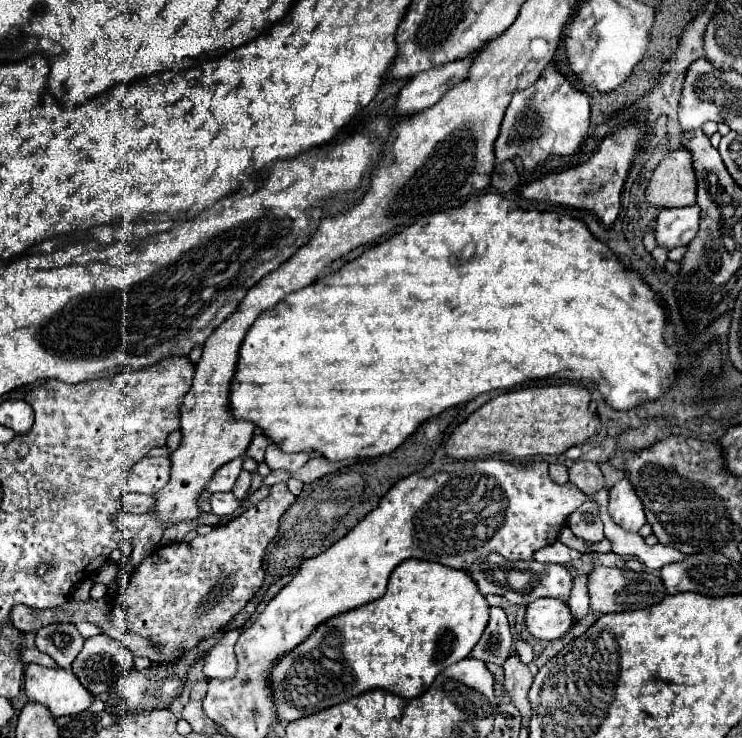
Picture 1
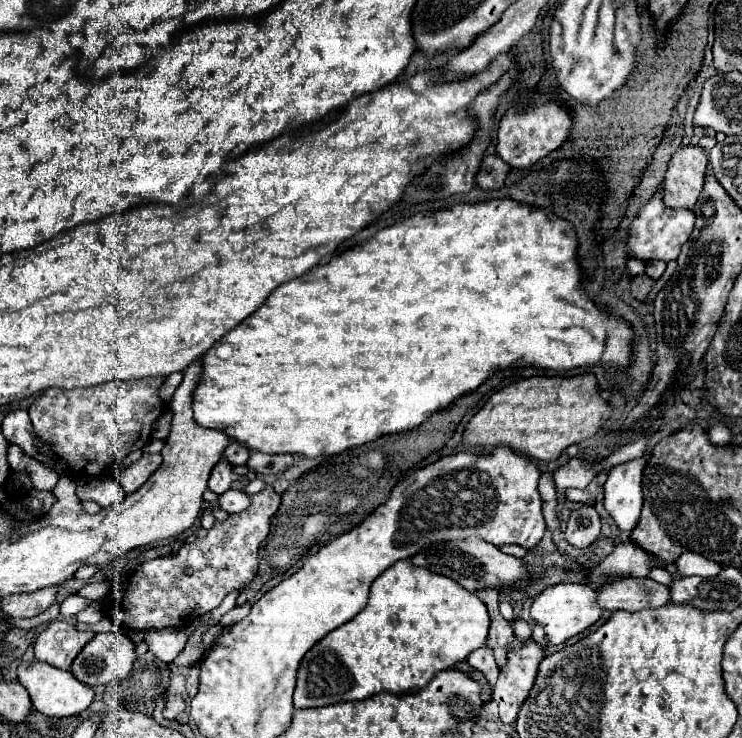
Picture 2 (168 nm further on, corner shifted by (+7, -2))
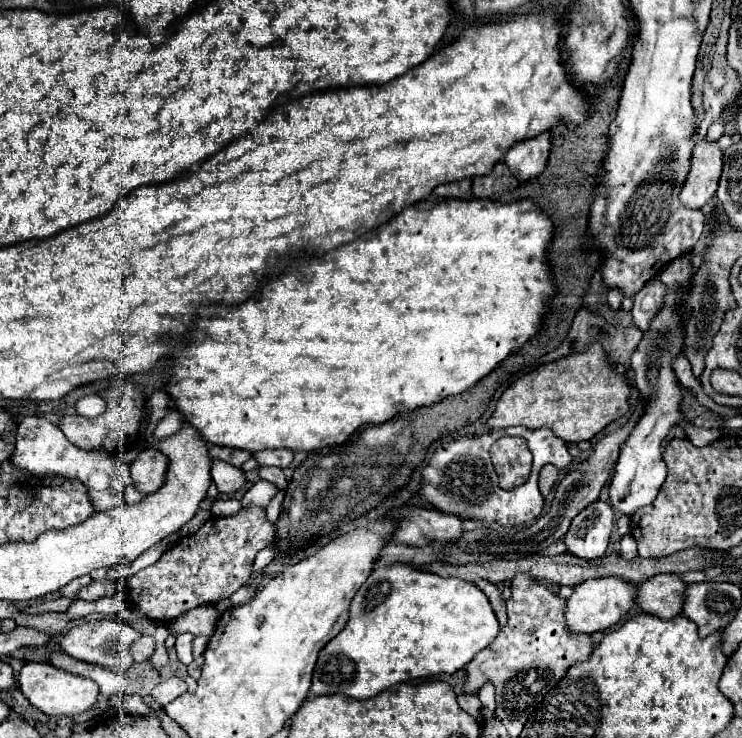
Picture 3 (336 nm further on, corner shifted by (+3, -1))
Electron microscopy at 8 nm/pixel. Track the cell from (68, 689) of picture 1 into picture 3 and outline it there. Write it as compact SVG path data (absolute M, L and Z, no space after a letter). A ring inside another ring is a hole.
M25 663L23 669L19 671L17 685L19 685L21 693L31 701L33 707L37 707L45 715L53 715L53 717L63 717L63 715L73 717L73 715L85 713L89 707L95 705L95 701L99 697L99 687L95 681L81 677L81 675L67 673L67 671L47 665L47 663Z

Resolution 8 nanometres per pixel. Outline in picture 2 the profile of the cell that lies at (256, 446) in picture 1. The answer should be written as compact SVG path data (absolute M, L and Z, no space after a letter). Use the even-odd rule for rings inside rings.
M231 440L229 446L225 448L225 454L223 454L223 456L225 456L233 466L237 466L237 464L247 464L247 460L249 460L249 448L243 446L241 442Z

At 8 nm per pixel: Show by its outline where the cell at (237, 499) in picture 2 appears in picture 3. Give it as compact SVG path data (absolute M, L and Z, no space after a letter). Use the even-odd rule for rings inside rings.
M257 481L245 495L243 495L243 499L241 499L241 503L243 503L243 507L265 507L273 497L275 497L275 493L277 493L279 489L273 485L273 483L269 483L269 481Z

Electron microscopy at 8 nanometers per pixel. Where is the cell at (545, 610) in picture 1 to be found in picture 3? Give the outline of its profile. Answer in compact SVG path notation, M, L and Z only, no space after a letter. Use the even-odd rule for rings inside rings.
M601 577L601 579L589 579L575 587L573 595L567 599L565 619L571 631L575 633L595 633L605 631L613 625L617 625L633 607L637 599L637 585L621 579L621 577Z

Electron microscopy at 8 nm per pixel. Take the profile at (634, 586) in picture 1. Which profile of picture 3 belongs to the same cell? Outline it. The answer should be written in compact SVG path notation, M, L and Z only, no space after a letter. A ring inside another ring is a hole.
M675 573L657 575L639 585L637 605L645 613L657 615L661 619L673 619L683 609L685 589L687 583L681 579L681 575Z

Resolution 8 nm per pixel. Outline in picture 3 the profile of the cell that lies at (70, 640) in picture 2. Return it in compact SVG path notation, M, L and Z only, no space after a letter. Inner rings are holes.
M97 619L97 621L87 621L81 625L75 625L61 637L61 649L71 655L73 659L87 661L105 669L119 669L127 671L133 665L133 659L129 655L129 647L141 637L137 629L127 625L125 621L119 619Z

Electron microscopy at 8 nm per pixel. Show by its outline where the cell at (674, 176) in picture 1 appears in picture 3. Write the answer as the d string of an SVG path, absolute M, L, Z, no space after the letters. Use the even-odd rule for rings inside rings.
M699 141L693 149L691 173L681 189L685 207L701 209L717 191L723 167L723 149L711 141Z

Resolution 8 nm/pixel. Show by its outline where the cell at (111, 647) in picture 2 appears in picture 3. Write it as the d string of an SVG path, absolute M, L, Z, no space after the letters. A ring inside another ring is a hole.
M145 635L145 637L141 637L139 641L133 643L131 657L135 659L135 663L145 663L145 661L151 659L153 651L155 651L155 639L149 637L149 635Z

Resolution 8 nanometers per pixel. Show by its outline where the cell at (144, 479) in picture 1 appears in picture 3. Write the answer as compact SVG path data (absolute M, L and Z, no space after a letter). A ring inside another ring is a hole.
M143 449L137 459L131 463L131 475L135 481L135 489L151 495L165 483L165 473L169 467L169 459L157 449Z

